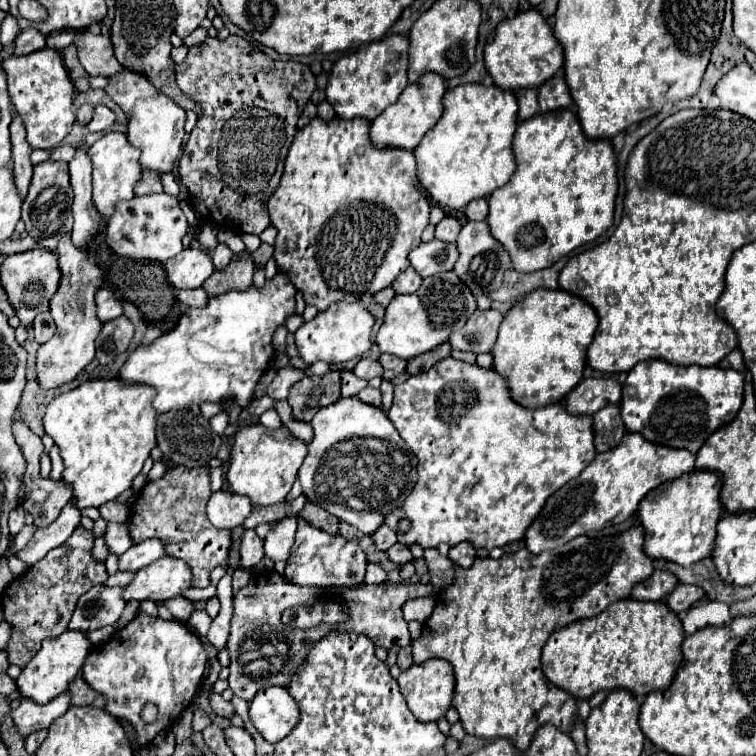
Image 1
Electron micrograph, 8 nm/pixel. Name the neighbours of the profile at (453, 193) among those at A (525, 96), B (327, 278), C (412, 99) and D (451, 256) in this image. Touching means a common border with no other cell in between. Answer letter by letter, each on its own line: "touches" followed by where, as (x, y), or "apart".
A: touches (517, 105)
B: touches (420, 179)
C: touches (435, 124)
D: apart

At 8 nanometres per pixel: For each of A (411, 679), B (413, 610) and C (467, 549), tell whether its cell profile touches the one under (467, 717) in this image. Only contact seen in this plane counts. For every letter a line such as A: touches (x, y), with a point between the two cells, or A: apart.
A: touches (452, 668)
B: touches (432, 611)
C: touches (463, 566)

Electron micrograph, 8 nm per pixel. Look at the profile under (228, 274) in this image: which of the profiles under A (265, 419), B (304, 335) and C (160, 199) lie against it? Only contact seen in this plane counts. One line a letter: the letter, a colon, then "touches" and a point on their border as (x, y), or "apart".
A: apart
B: apart
C: apart

